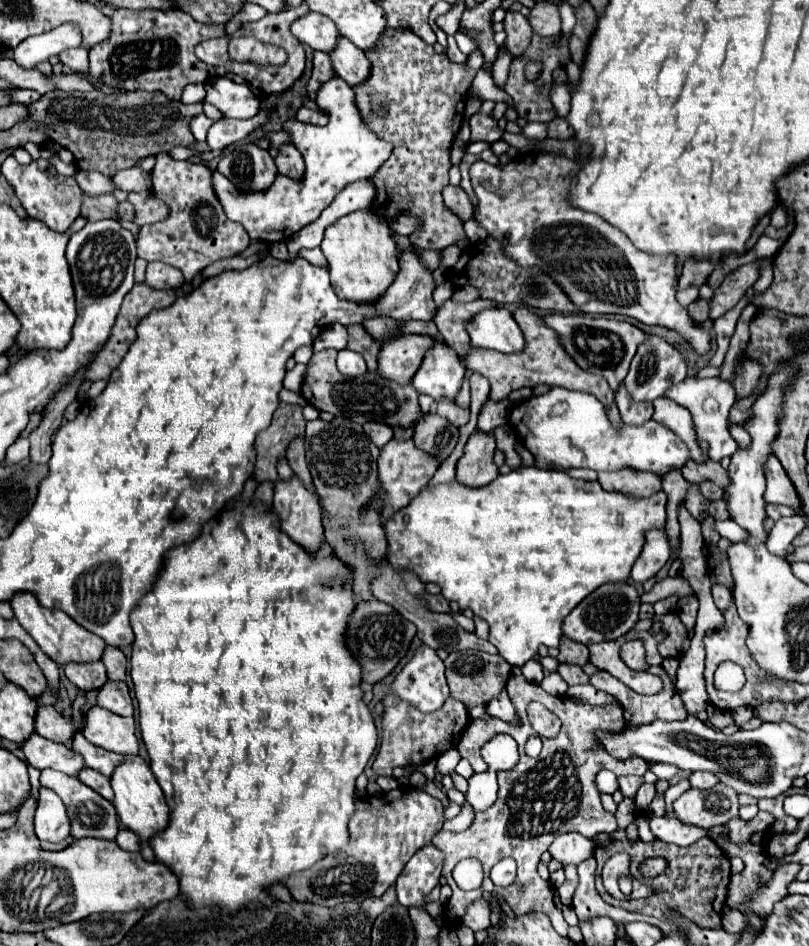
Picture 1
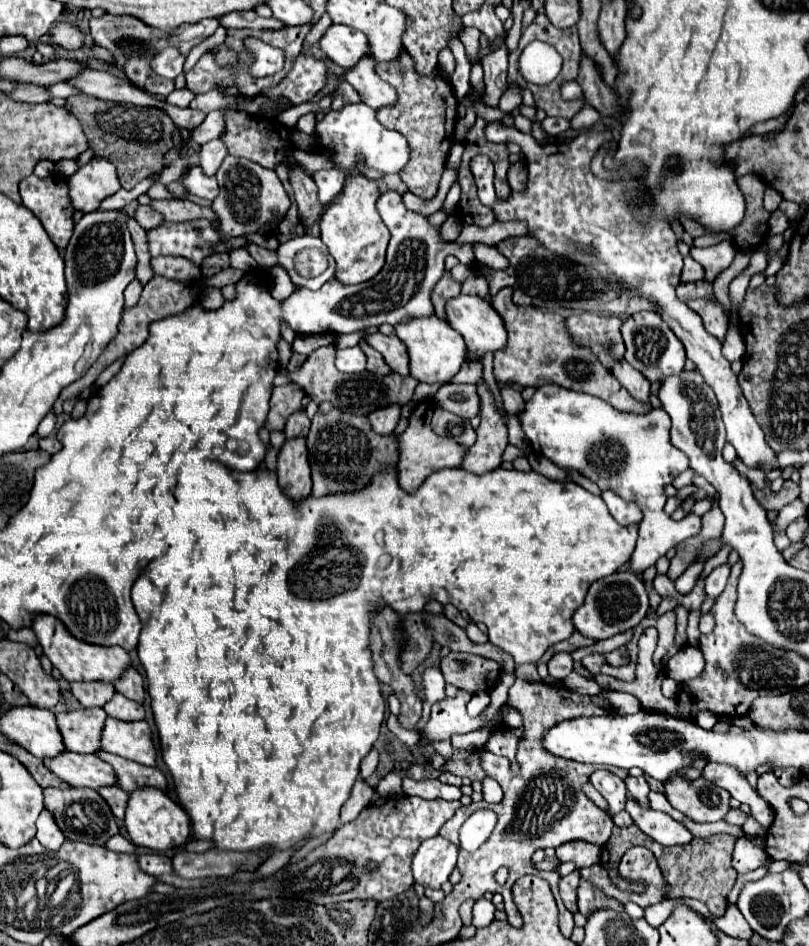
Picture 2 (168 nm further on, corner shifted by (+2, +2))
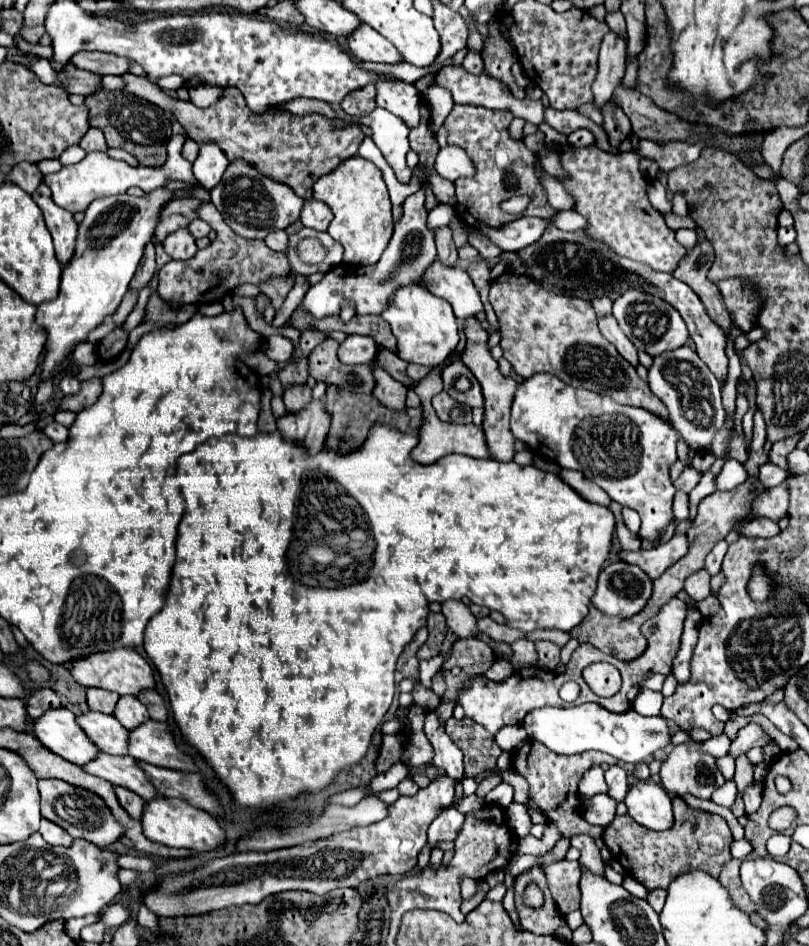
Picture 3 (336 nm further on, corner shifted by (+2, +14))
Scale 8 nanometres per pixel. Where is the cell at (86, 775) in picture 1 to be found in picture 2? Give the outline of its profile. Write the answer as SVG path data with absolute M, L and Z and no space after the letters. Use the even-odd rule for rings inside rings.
M104 786L98 792L108 802L108 806L112 808L112 814L118 820L124 820L124 810L126 810L126 802L130 800L130 794L124 792L122 788L116 788L116 786Z

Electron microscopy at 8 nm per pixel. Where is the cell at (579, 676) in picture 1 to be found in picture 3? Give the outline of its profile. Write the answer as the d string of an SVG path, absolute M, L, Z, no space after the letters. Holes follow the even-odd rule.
M548 640L536 642L536 650L538 650L538 666L544 670L554 670L560 662L560 646Z

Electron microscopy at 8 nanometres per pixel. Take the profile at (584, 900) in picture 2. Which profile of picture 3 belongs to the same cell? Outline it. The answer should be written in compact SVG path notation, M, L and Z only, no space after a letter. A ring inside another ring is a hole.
M572 836L572 838L570 838L570 844L580 850L580 860L578 860L578 862L580 862L580 866L582 866L584 870L592 872L594 876L604 876L606 864L604 864L604 860L600 858L600 852L598 852L598 848L596 848L596 844L594 844L592 838Z

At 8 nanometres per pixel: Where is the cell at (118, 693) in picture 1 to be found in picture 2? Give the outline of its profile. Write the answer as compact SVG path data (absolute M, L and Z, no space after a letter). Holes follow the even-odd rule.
M114 694L114 698L104 706L106 714L110 718L116 718L116 720L124 720L124 722L138 722L138 720L144 720L146 714L144 714L144 708L142 704L138 702L132 702L128 700L126 696L122 694Z

